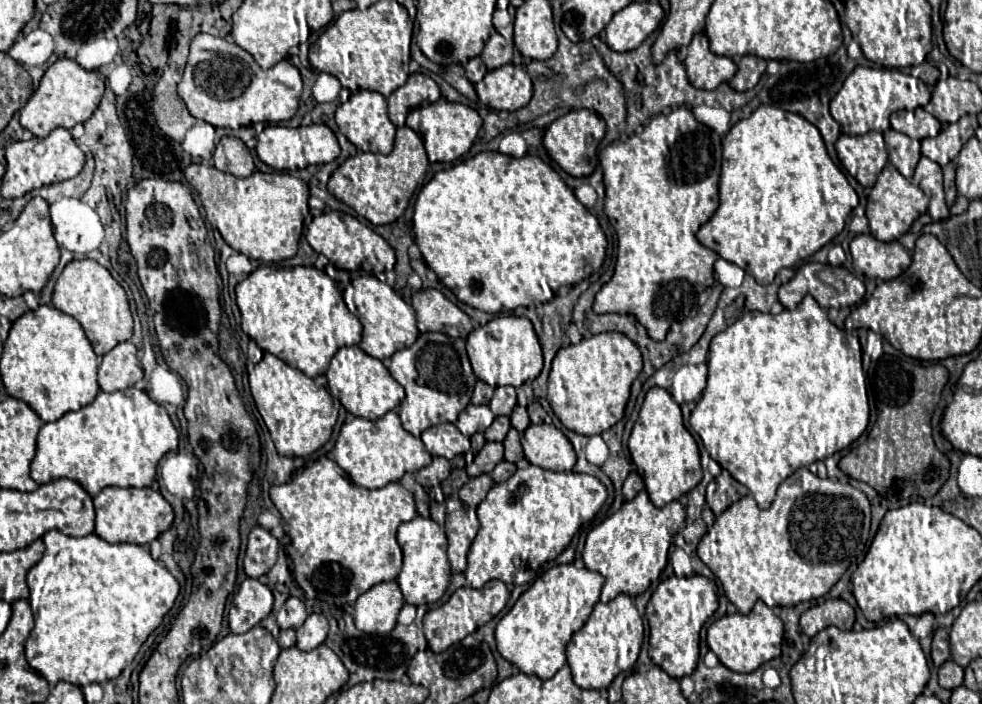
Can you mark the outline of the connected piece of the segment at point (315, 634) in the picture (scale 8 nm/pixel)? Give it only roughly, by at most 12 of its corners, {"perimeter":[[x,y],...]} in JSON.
{"perimeter":[[313,613],[297,629],[297,647],[311,651],[325,643],[325,615]]}

